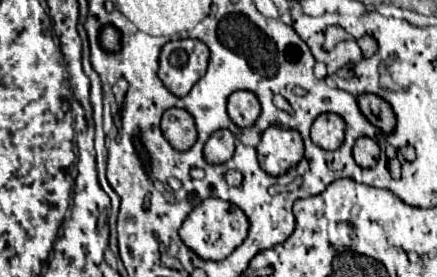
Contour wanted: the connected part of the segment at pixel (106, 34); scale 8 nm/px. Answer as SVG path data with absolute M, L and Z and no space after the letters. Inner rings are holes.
M104 25L104 27L100 29L100 35L98 35L102 49L104 49L104 51L110 51L110 53L120 51L120 37L122 37L122 33L120 33L120 29L116 29L114 25Z

